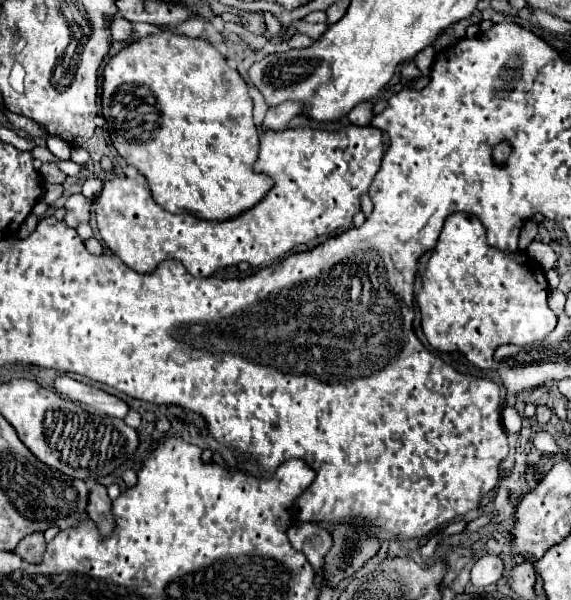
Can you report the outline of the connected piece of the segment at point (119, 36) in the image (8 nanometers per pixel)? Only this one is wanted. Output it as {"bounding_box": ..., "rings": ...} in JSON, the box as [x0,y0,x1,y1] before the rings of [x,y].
{"bounding_box":[110,16,131,41],"rings":[[[114,16],[110,22],[110,31],[113,33],[113,39],[125,41],[131,37],[131,23],[123,17]]]}

